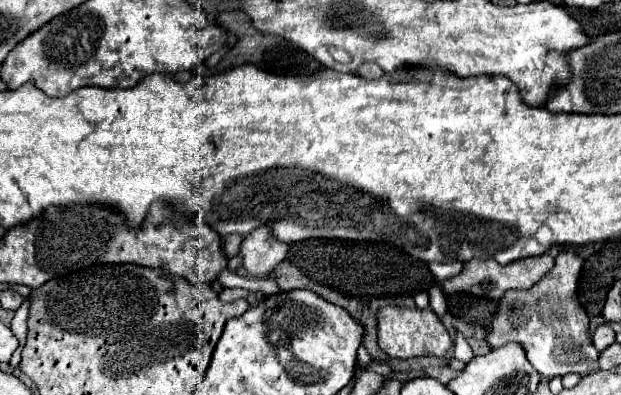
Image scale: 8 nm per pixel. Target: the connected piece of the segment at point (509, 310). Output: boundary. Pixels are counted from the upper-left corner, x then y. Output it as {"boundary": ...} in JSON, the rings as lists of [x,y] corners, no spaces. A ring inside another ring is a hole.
{"boundary":[[[570,247],[568,251],[560,251],[554,267],[530,289],[516,289],[516,291],[506,291],[498,301],[496,301],[496,311],[486,323],[486,341],[490,347],[500,347],[504,343],[518,343],[522,345],[528,361],[532,367],[542,375],[542,377],[564,377],[566,373],[578,373],[578,375],[588,375],[598,369],[598,351],[592,345],[592,335],[588,331],[588,315],[586,309],[578,301],[578,279],[582,271],[584,259]]]}

